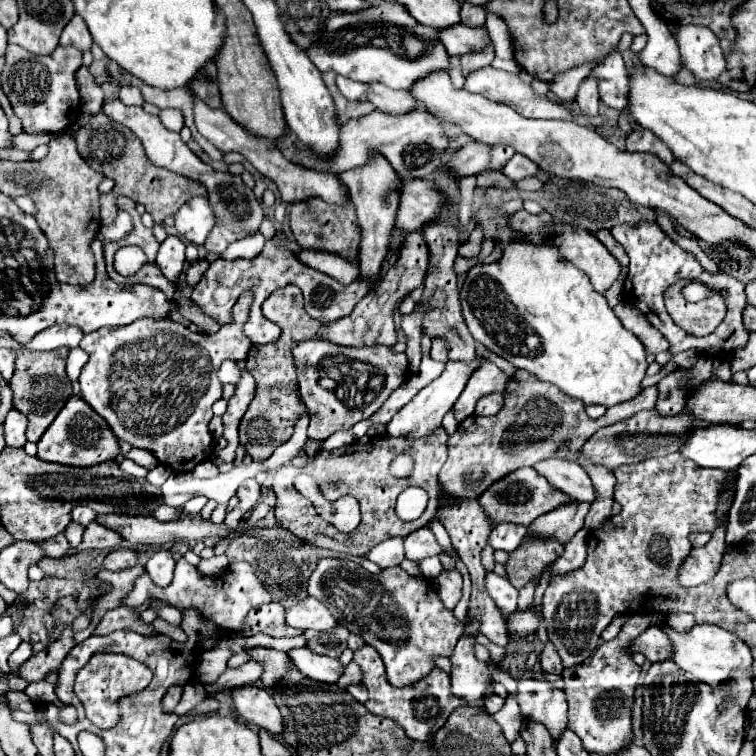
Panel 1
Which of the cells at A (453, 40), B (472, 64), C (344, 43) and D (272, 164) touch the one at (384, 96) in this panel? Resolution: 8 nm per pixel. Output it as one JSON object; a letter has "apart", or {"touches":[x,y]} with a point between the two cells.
{"A":"apart","B":"apart","C":{"touches":[388,86]},"D":"apart"}

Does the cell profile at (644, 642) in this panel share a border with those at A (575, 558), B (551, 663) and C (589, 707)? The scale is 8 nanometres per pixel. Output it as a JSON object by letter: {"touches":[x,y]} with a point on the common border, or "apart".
{"A":"apart","B":"apart","C":{"touches":[637,638]}}

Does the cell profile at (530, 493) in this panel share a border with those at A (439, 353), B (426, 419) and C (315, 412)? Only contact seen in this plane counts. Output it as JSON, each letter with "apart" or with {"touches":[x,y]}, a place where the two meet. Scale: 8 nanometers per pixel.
{"A":"apart","B":"apart","C":"apart"}

